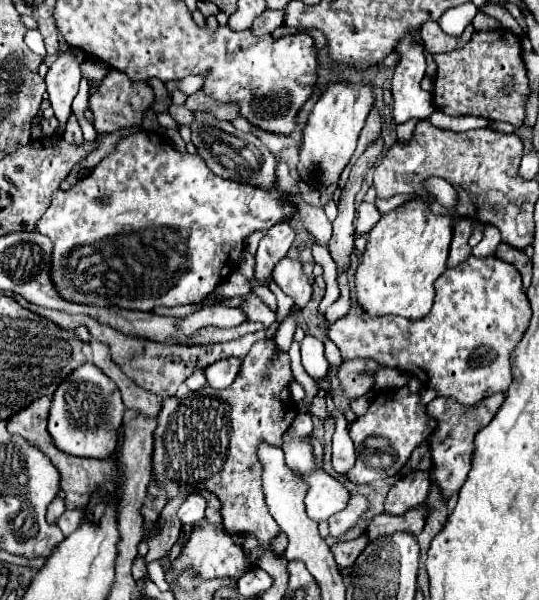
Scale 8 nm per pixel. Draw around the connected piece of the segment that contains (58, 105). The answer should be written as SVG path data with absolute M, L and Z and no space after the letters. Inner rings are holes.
M70 51L58 55L58 59L50 65L46 73L46 89L50 95L54 115L60 121L60 127L66 125L72 113L72 99L78 93L80 79L82 79L80 65L76 63Z

